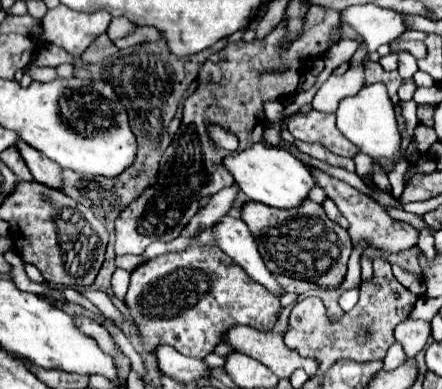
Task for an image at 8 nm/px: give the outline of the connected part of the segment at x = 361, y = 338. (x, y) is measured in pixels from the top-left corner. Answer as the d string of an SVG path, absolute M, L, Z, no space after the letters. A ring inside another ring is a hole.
M384 259L374 261L374 277L360 285L360 301L356 307L336 323L328 321L324 305L318 297L306 297L298 301L290 313L288 329L284 333L284 343L290 349L296 349L300 355L310 355L318 361L318 373L326 373L328 367L342 359L352 361L378 361L384 359L388 347L394 343L394 327L408 317L416 303L416 295L402 287L390 269L390 263ZM366 329L370 335L366 337Z

